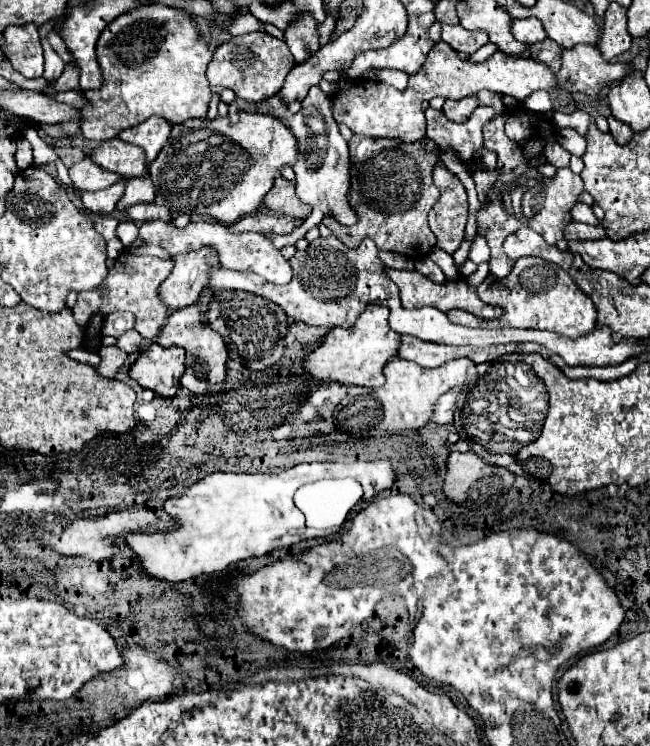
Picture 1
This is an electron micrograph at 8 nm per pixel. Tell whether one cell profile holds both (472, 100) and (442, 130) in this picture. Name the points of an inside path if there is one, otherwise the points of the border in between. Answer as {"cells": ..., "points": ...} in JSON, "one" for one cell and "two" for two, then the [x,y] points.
{"cells":"two","points":[[441,111],[446,115],[447,120],[454,123],[465,123],[479,106]]}

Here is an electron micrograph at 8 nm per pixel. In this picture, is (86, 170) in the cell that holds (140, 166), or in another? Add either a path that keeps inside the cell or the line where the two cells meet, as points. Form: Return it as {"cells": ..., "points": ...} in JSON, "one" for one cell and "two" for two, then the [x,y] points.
{"cells":"two","points":[[88,154],[95,164],[103,167],[106,171],[113,171],[114,173],[126,176],[127,179]]}

